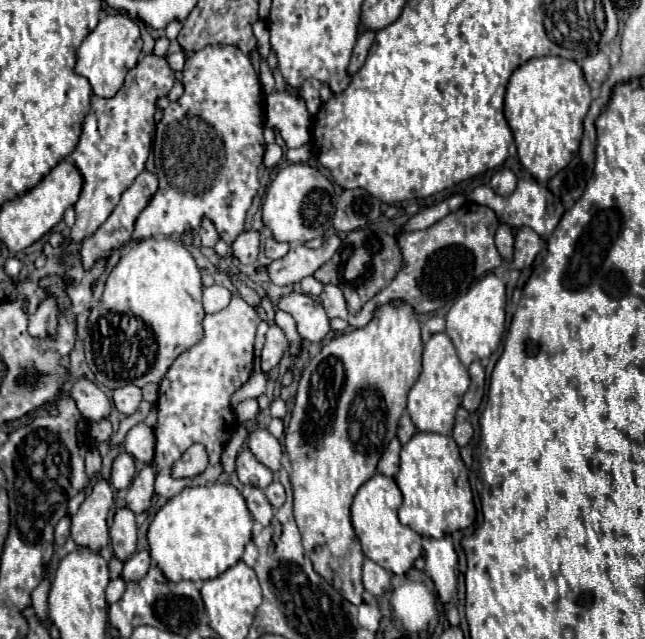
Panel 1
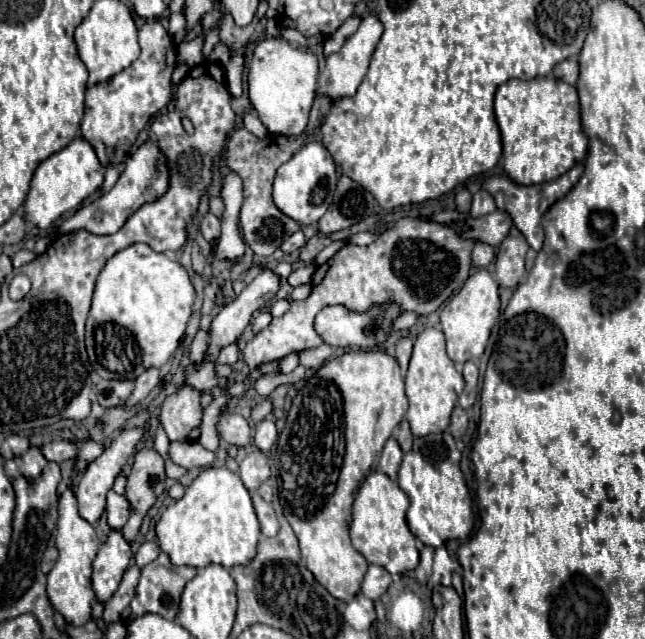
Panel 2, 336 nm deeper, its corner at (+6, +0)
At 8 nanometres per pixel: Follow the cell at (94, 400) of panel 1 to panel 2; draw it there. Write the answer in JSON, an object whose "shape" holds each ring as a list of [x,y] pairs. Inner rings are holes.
{"shape":[[[148,368],[146,372],[142,372],[142,376],[138,376],[136,388],[134,388],[130,400],[124,404],[124,408],[132,408],[138,402],[142,402],[158,384],[160,384],[160,370],[158,368]]]}

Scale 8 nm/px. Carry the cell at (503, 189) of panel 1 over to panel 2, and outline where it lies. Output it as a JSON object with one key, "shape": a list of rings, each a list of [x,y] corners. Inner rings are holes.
{"shape":[[[480,190],[478,194],[474,194],[474,200],[472,200],[472,208],[470,208],[470,216],[478,218],[478,216],[484,216],[484,214],[490,214],[496,210],[496,204],[494,204],[494,198],[486,192],[486,190]]]}

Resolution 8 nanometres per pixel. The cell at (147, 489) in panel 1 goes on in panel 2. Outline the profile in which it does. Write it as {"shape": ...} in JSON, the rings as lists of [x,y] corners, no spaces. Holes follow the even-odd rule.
{"shape":[[[144,448],[136,452],[132,470],[126,480],[126,498],[134,506],[134,514],[120,530],[128,542],[134,542],[144,514],[164,492],[164,482],[166,482],[166,474],[164,474],[162,456],[152,448]]]}

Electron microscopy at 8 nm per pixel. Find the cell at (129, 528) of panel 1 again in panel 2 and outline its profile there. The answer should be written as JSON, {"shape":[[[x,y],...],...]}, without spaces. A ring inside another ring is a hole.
{"shape":[[[112,530],[92,564],[92,588],[98,602],[108,602],[130,566],[132,550],[120,532]]]}

